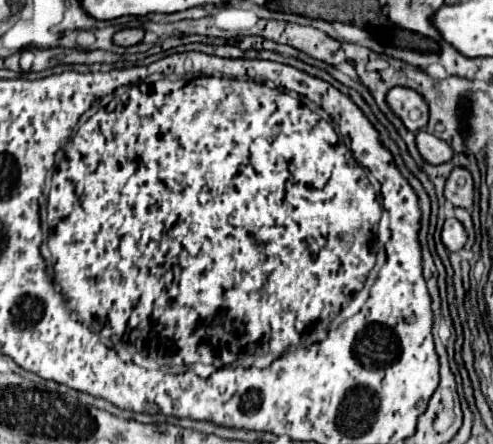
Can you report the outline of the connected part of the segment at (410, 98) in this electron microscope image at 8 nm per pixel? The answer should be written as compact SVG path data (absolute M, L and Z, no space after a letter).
M393 87L387 93L387 103L395 115L401 117L409 131L419 131L427 127L429 121L429 107L425 99L409 87Z

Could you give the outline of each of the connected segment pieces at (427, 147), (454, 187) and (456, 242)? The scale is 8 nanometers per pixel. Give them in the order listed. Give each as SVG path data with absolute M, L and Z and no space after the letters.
M417 133L417 149L421 153L421 157L431 163L431 165L441 165L447 163L453 157L453 149L449 143L445 143L443 139L431 135L431 133Z
M457 167L445 185L445 197L451 201L455 207L471 209L473 207L473 177L467 169Z
M447 219L441 231L441 239L449 251L463 249L463 245L467 243L467 233L463 223L459 223L457 219Z

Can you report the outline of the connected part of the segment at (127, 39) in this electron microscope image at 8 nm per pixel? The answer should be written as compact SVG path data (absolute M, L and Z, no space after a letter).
M123 29L123 31L115 33L113 41L121 47L131 47L131 45L141 43L143 37L145 37L145 29Z

